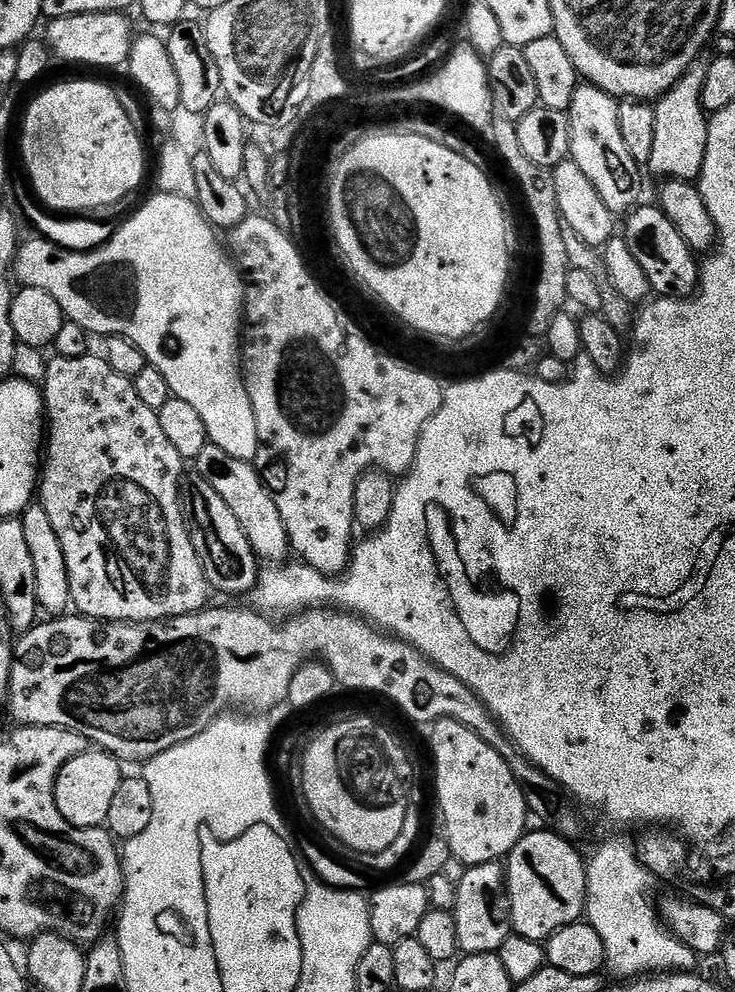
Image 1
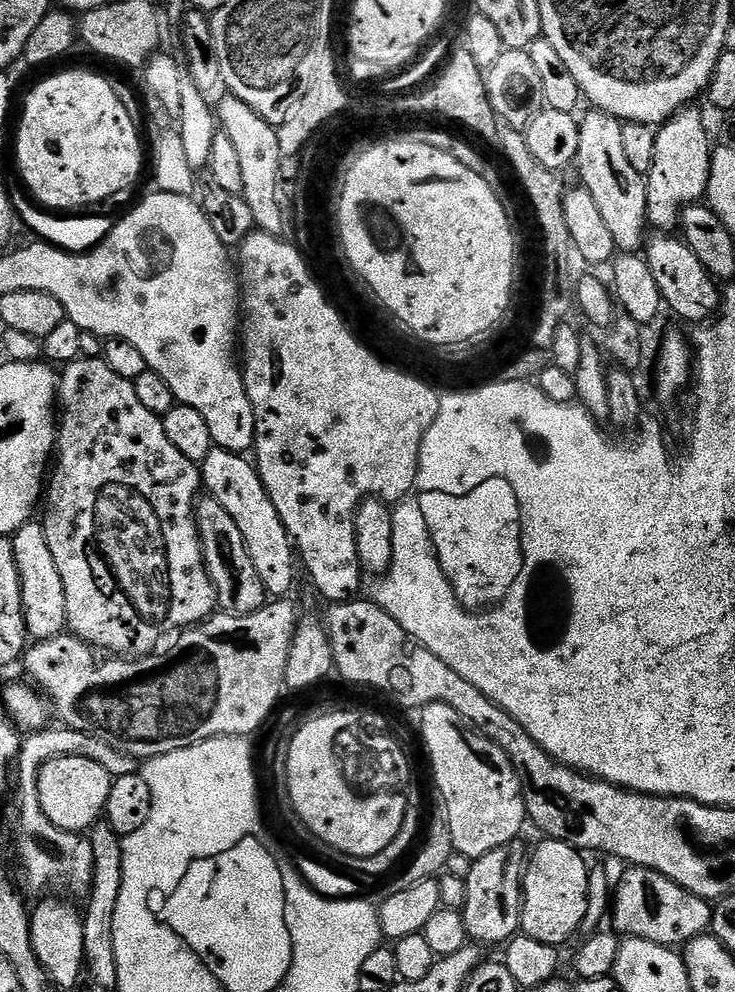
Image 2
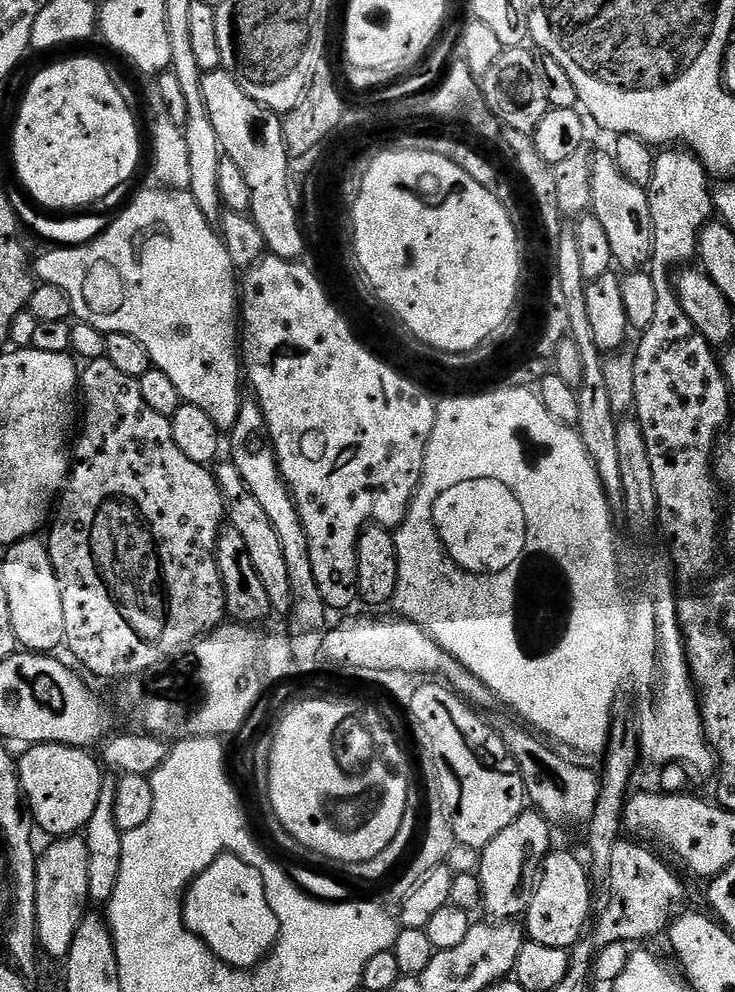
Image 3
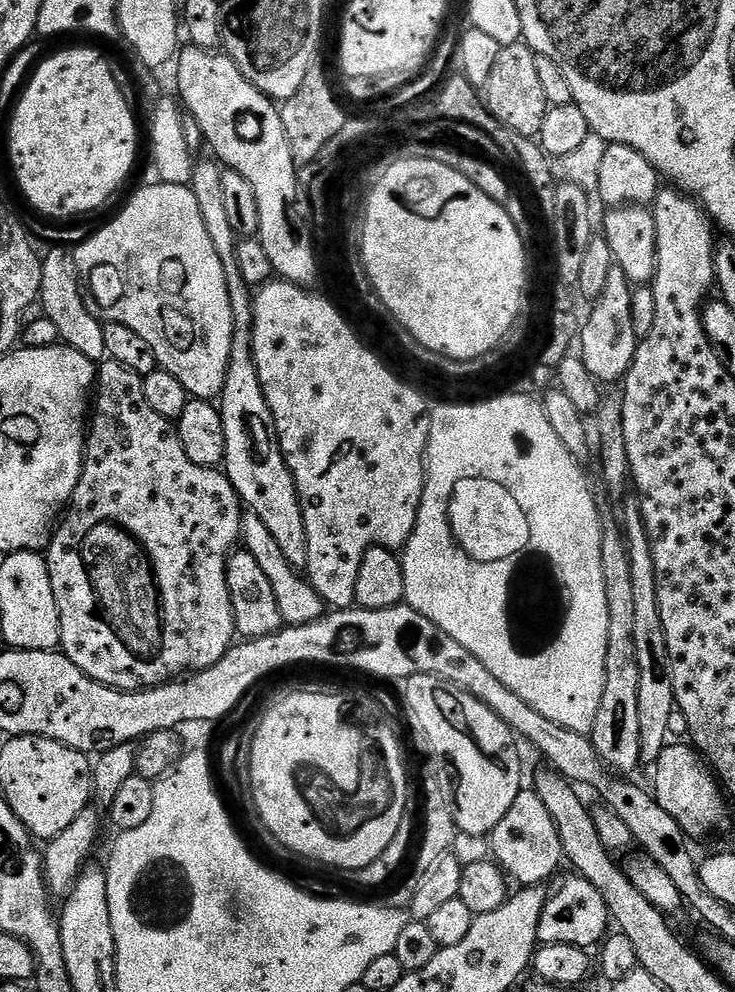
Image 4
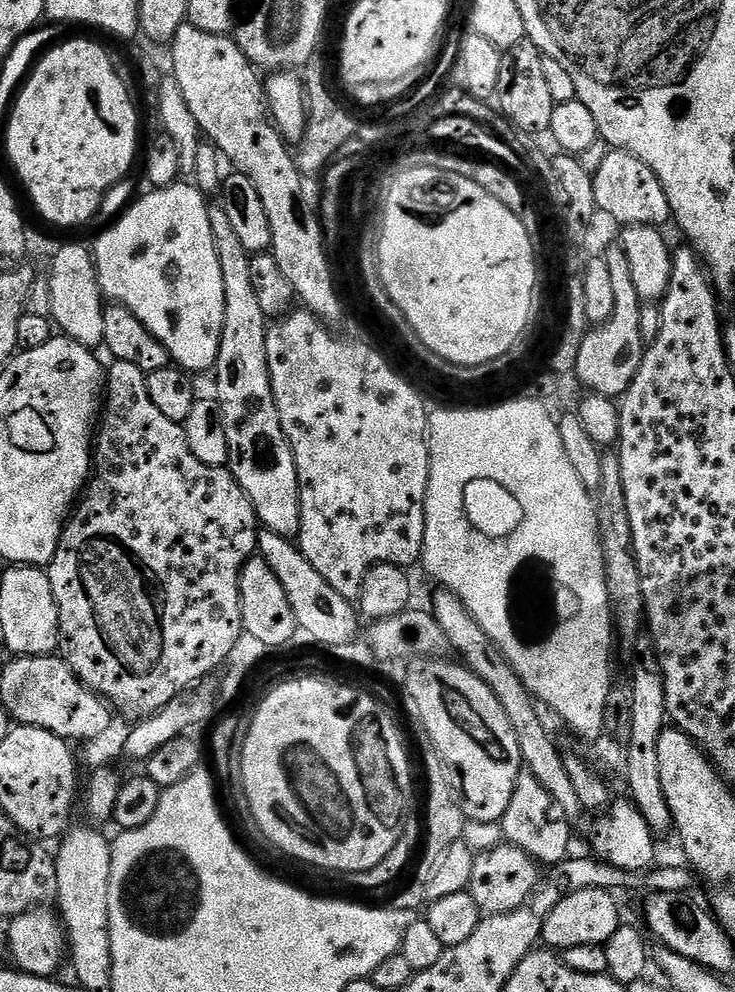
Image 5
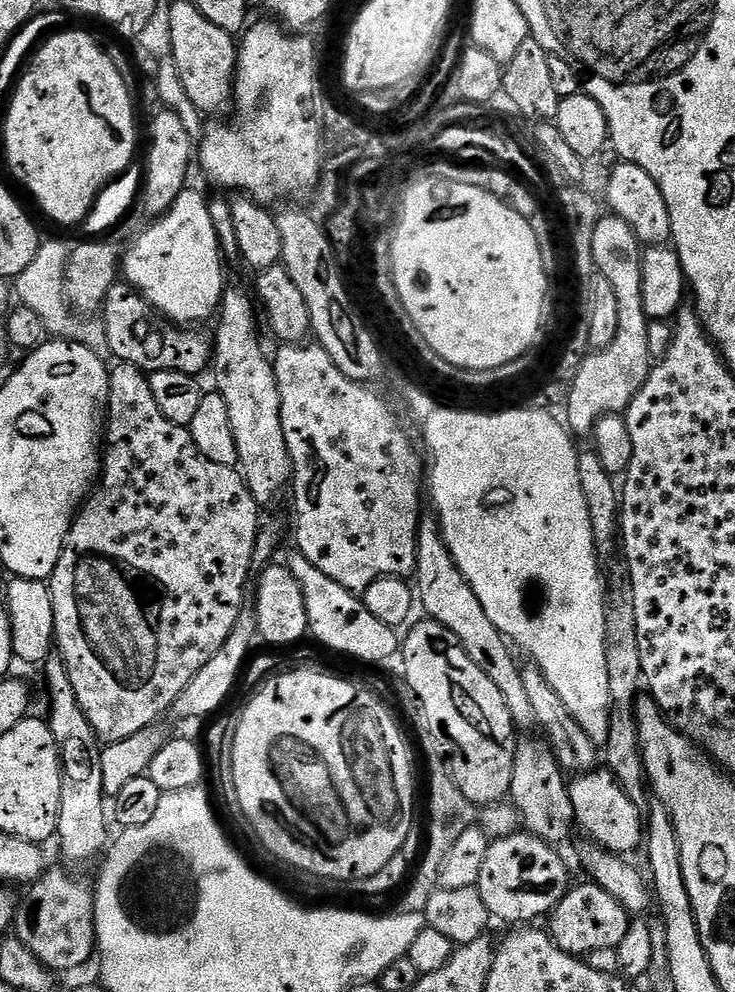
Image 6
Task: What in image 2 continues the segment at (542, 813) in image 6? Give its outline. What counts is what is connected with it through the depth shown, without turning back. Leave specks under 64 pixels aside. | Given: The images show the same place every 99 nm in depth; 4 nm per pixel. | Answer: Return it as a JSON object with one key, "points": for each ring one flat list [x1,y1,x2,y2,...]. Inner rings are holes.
{"points":[[519,839,511,840,498,850,472,861,472,869,466,880,466,906,462,909,469,941,477,945,507,945,521,931,520,906,524,902,524,869,526,848]]}

